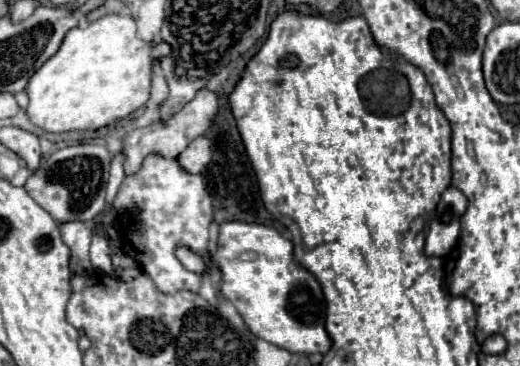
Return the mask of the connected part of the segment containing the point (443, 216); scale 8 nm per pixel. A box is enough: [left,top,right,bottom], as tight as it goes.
[424,187,468,257]

